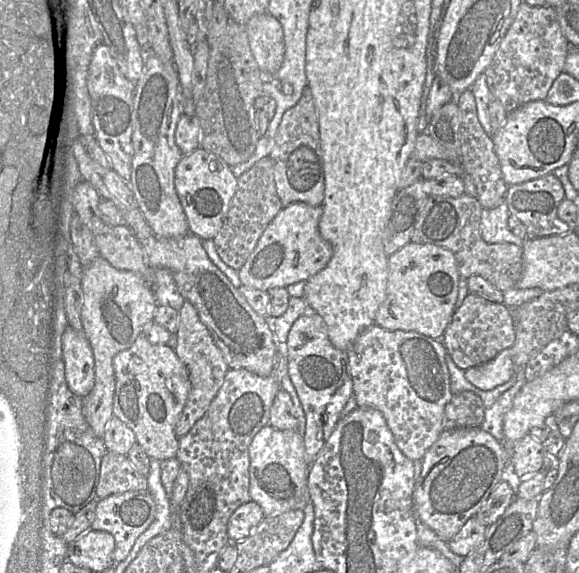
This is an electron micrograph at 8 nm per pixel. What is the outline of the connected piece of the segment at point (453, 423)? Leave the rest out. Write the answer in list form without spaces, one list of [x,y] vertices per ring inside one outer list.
[[[471,391],[453,395],[444,409],[443,430],[480,427],[485,407],[482,399]]]

